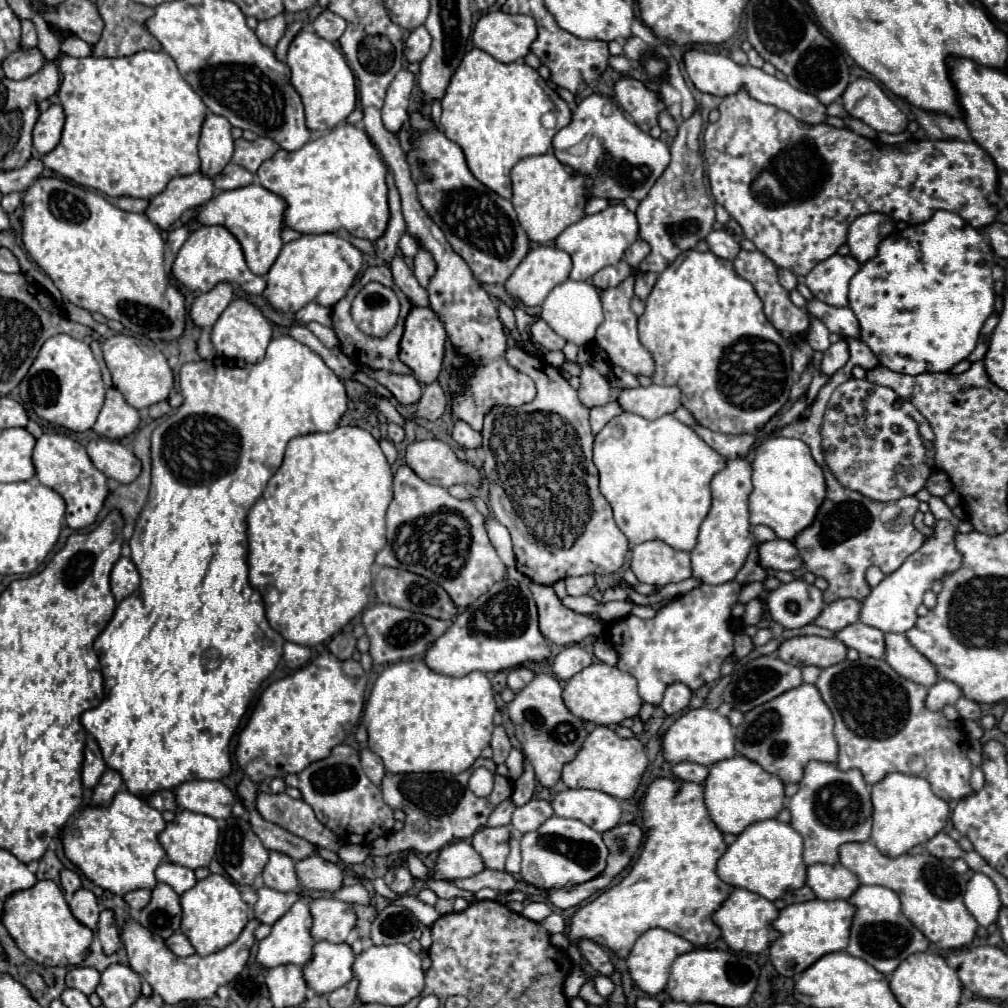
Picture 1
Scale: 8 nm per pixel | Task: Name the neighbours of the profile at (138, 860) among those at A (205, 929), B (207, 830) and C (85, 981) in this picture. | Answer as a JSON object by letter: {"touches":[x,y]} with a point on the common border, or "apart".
{"A":"apart","B":{"touches":[160,843]},"C":"apart"}

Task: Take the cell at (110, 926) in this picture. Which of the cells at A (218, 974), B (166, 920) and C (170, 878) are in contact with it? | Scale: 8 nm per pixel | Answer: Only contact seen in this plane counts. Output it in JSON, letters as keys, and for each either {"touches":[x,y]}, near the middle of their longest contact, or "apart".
{"A":{"touches":[120,937]},"B":"apart","C":"apart"}

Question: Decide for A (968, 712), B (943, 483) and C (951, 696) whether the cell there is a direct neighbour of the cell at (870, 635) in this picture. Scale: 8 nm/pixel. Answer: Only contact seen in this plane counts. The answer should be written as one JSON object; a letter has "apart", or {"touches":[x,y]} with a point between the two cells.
{"A":"apart","B":"apart","C":"apart"}

